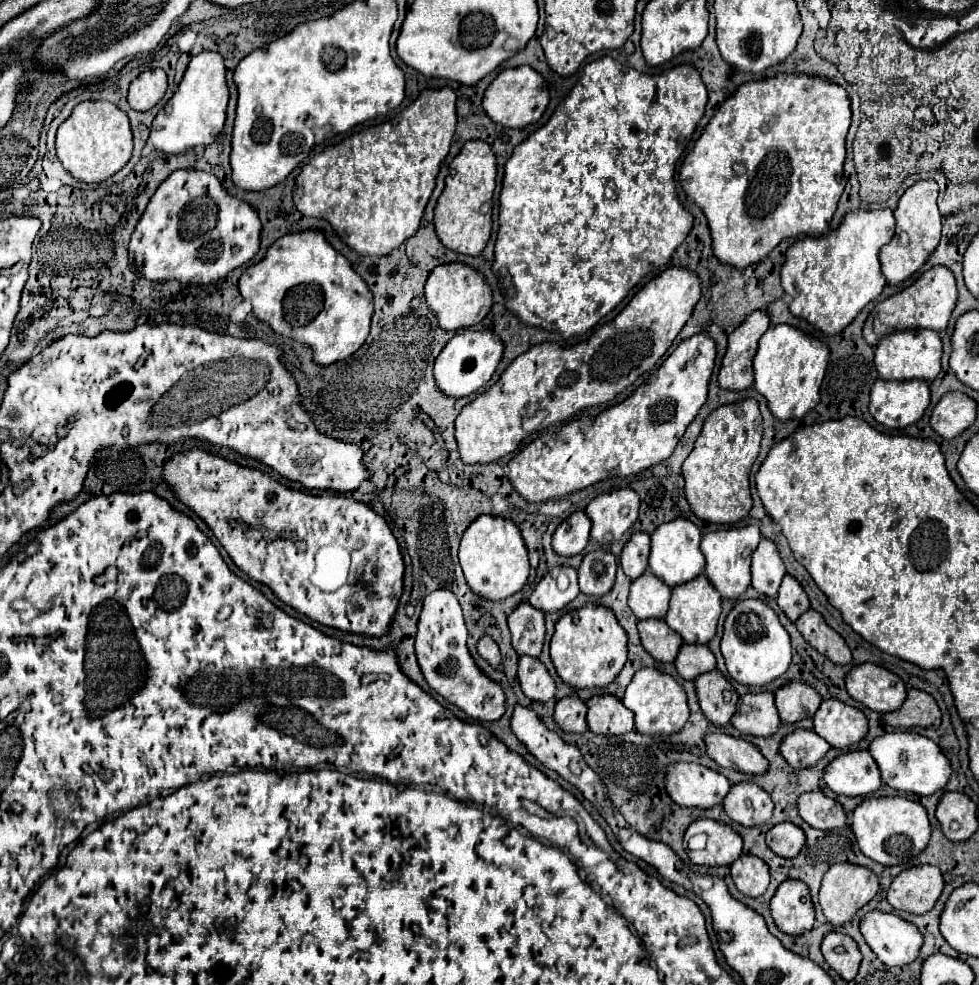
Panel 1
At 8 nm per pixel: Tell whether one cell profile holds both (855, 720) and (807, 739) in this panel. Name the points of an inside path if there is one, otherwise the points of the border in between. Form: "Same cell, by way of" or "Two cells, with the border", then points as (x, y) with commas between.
Two cells, with the border (813, 729), (816, 734), (819, 734), (833, 747)

